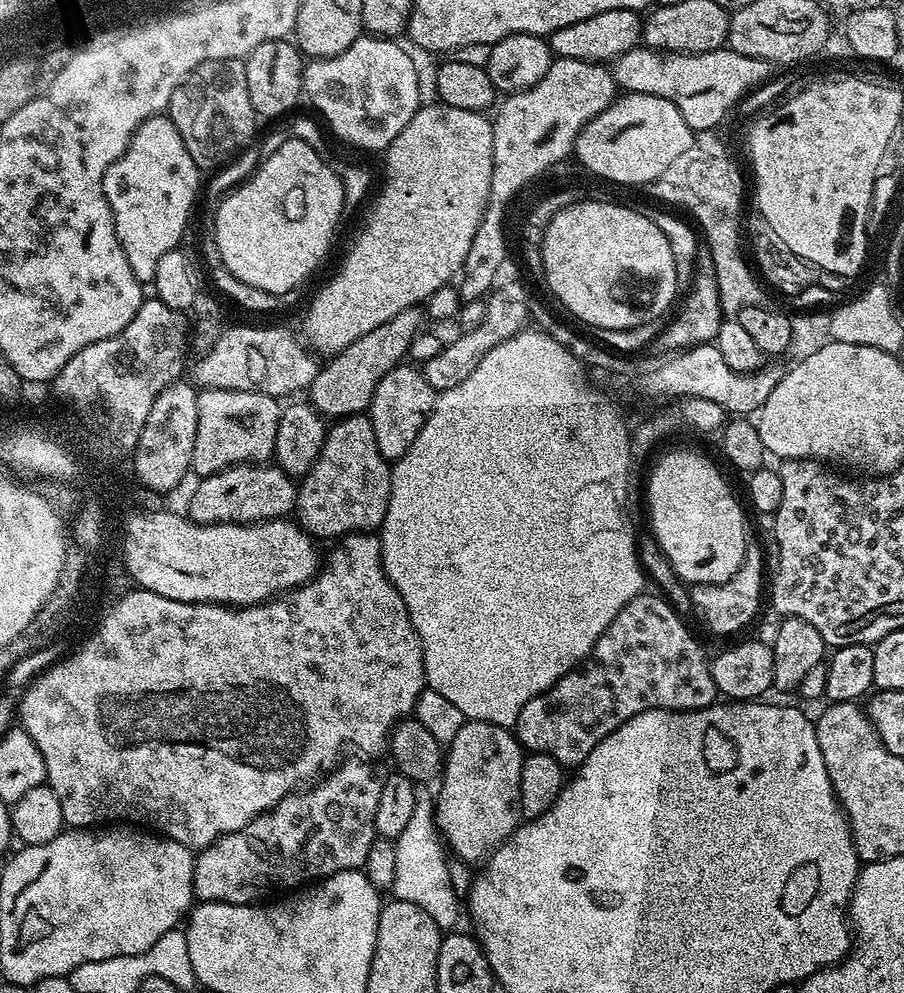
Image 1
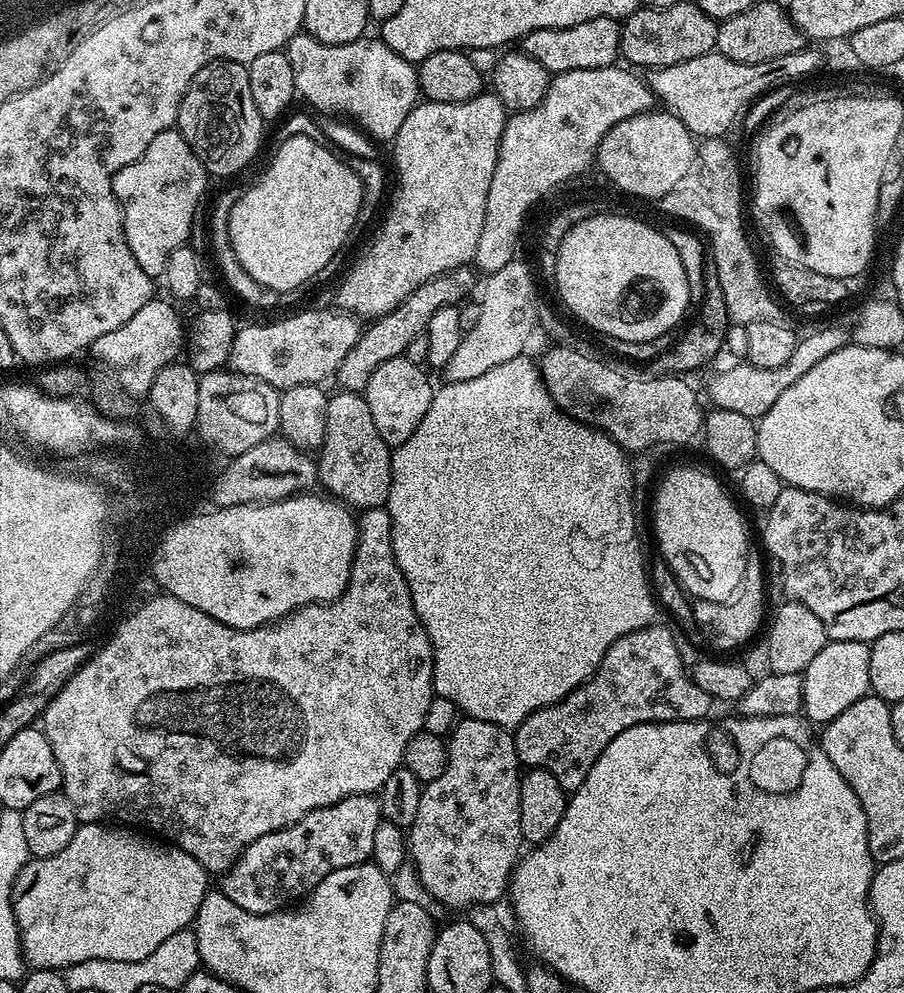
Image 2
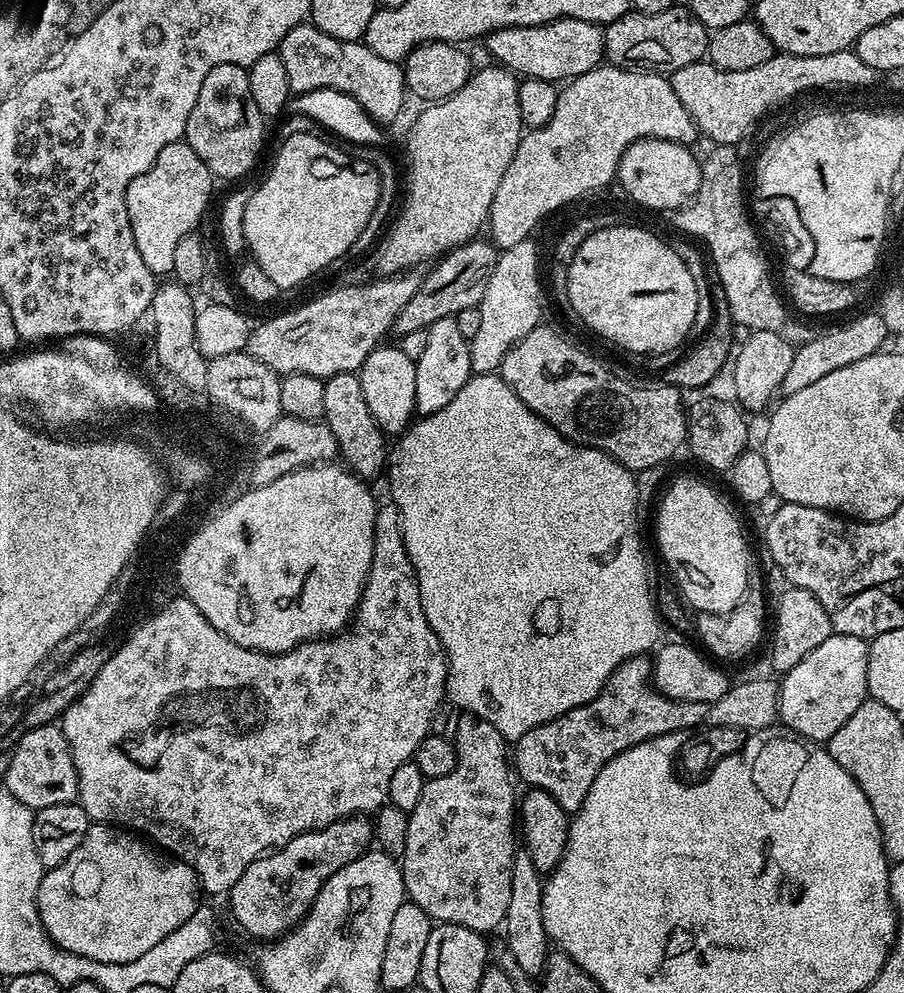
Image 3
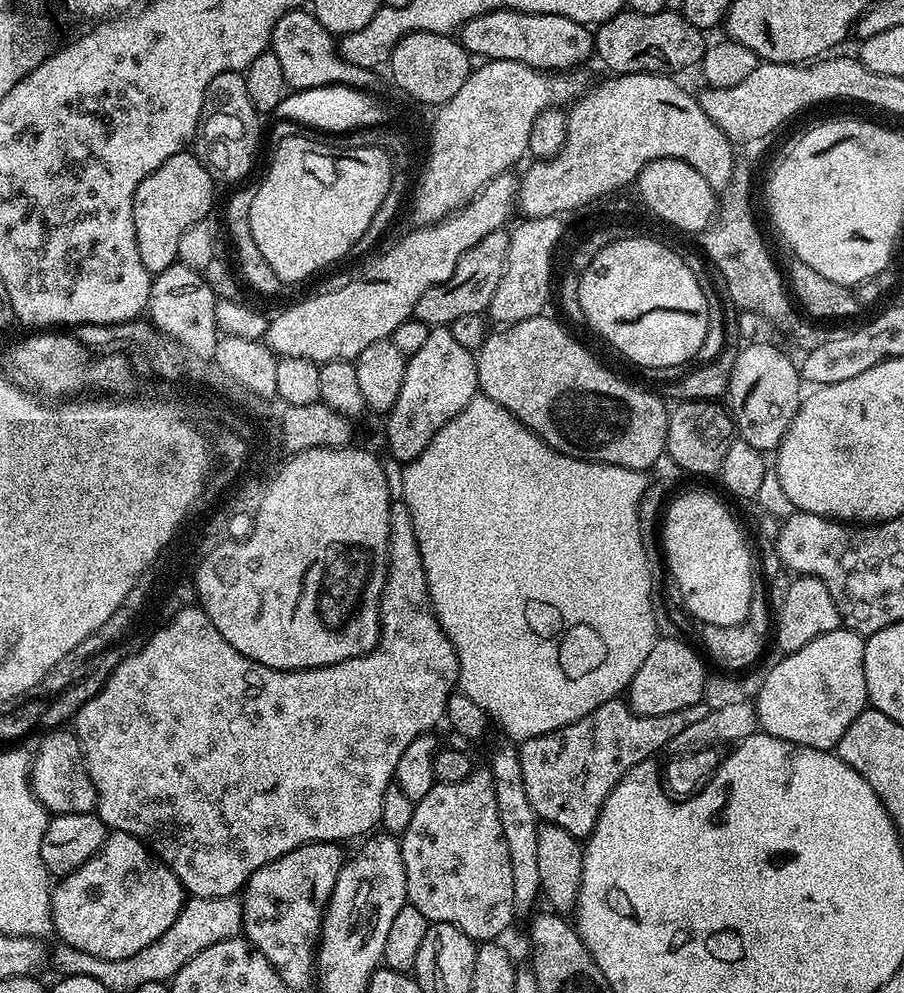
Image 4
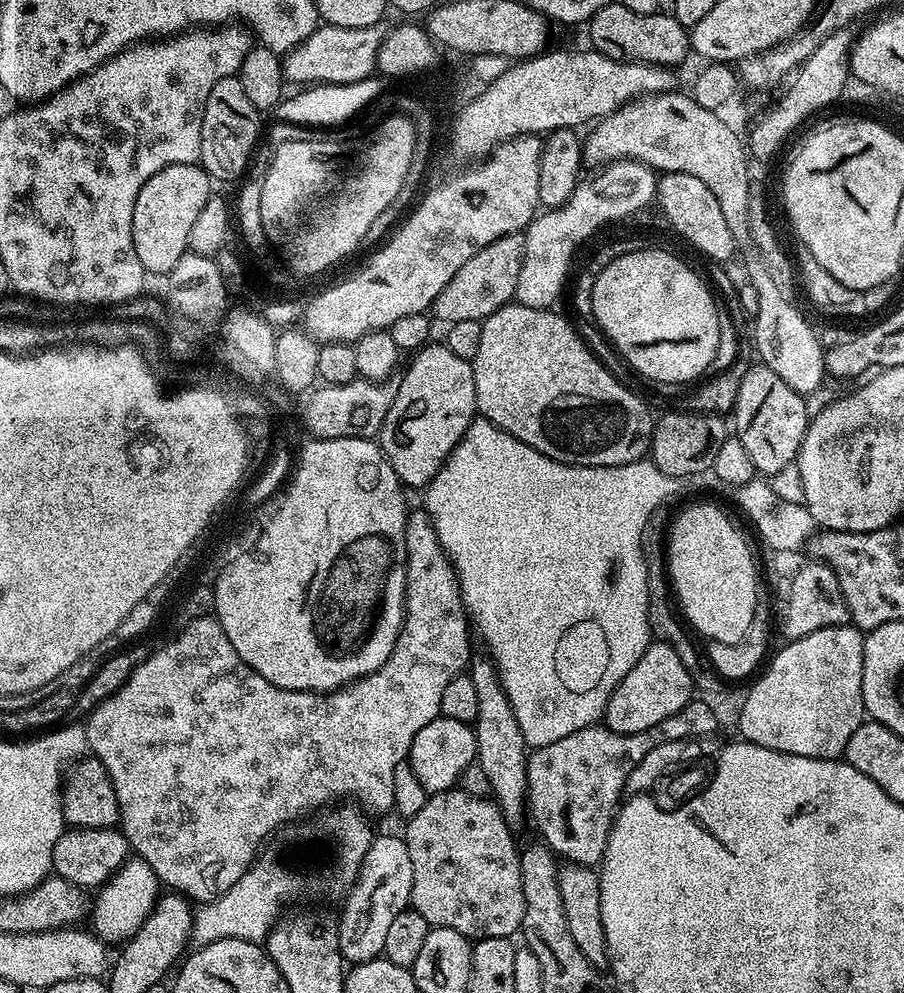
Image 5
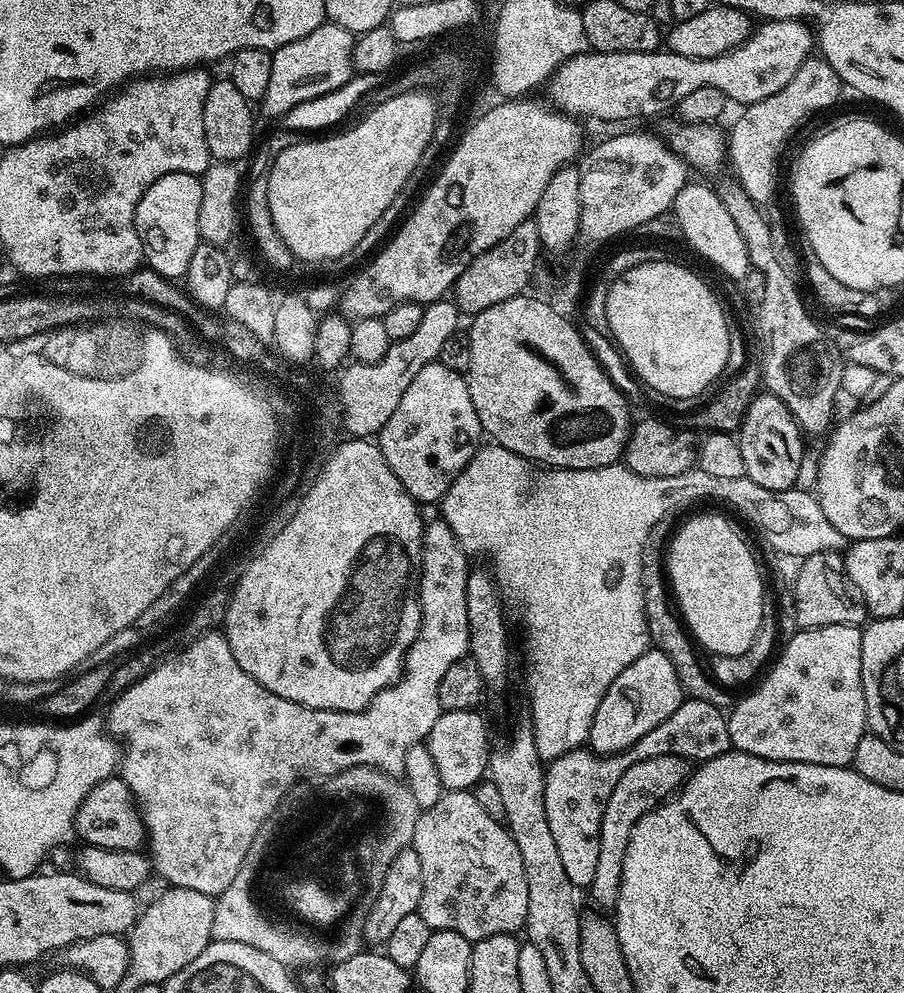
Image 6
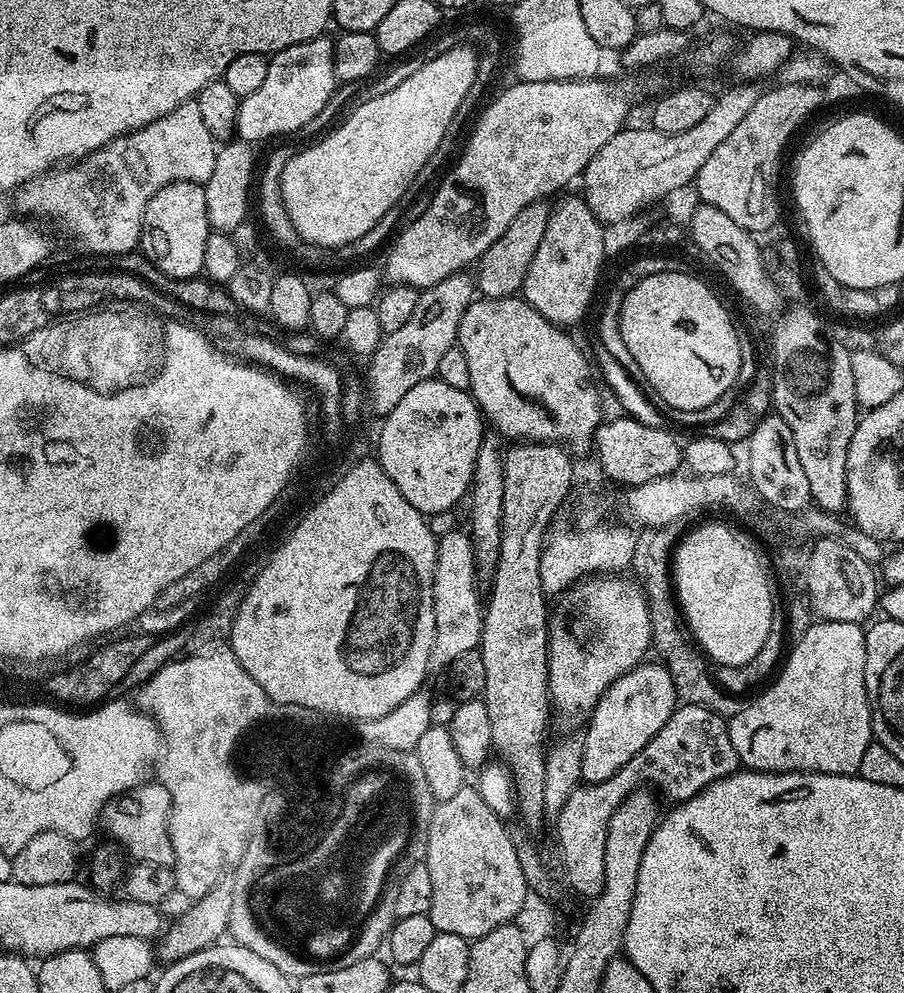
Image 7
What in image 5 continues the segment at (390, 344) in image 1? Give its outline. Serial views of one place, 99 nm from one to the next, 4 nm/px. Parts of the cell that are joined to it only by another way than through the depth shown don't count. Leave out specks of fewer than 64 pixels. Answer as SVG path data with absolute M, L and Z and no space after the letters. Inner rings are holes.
M523 235L503 236L490 242L485 248L478 250L474 258L467 260L466 266L462 266L462 270L458 270L454 278L450 278L442 294L438 294L432 304L431 315L437 321L444 320L445 325L467 320L483 321L484 317L494 314L494 310L513 303L518 286L518 270L521 269L523 257Z

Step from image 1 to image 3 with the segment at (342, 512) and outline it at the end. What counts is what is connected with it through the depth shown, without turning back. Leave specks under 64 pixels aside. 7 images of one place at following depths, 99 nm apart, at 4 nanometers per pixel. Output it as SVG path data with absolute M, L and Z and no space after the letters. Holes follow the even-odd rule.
M339 372L327 377L324 380L322 406L323 423L328 425L340 447L339 459L361 480L372 482L379 472L381 475L385 471L390 448L387 443L384 445L385 433L381 432L380 427L374 422L370 406L366 406L366 398L362 398L362 382L359 375L354 372Z

